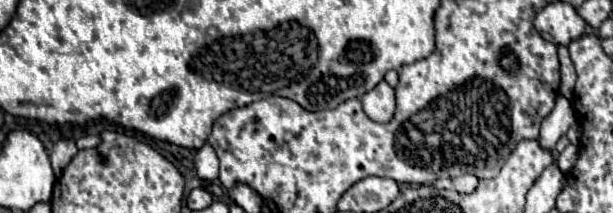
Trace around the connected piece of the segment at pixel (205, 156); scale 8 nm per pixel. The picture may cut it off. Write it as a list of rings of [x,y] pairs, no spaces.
[[[205,144],[201,150],[197,150],[197,154],[193,158],[193,166],[195,166],[199,180],[215,182],[217,176],[219,176],[219,160],[217,160],[213,146]]]

